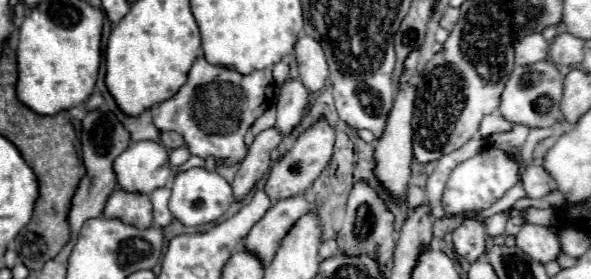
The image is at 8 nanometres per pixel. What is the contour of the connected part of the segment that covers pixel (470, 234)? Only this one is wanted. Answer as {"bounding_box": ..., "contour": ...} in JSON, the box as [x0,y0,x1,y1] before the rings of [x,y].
{"bounding_box":[452,219,486,263],"contour":[[[466,219],[460,227],[452,231],[452,243],[460,257],[474,263],[478,257],[484,255],[484,241],[486,241],[486,227],[482,221]]]}

